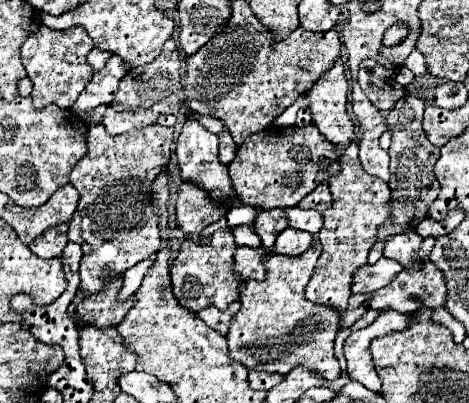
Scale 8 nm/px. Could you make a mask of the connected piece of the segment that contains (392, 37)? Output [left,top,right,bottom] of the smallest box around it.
[383,23,409,45]

